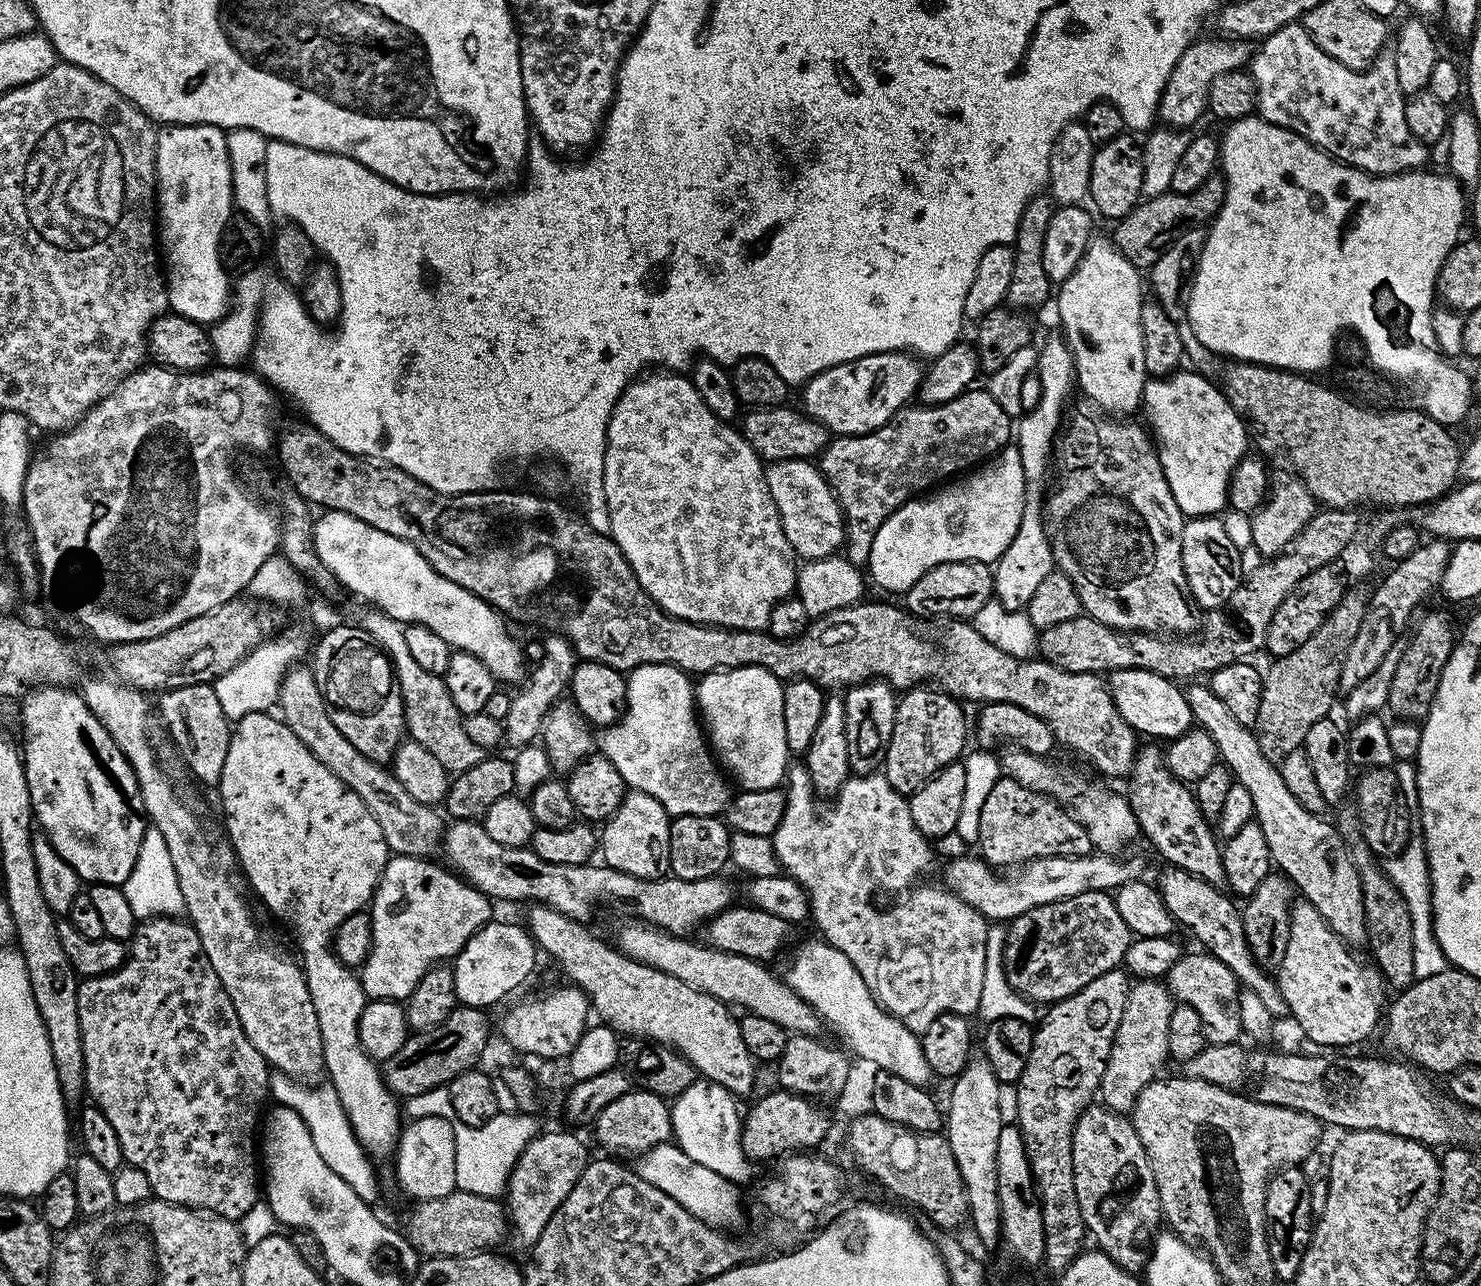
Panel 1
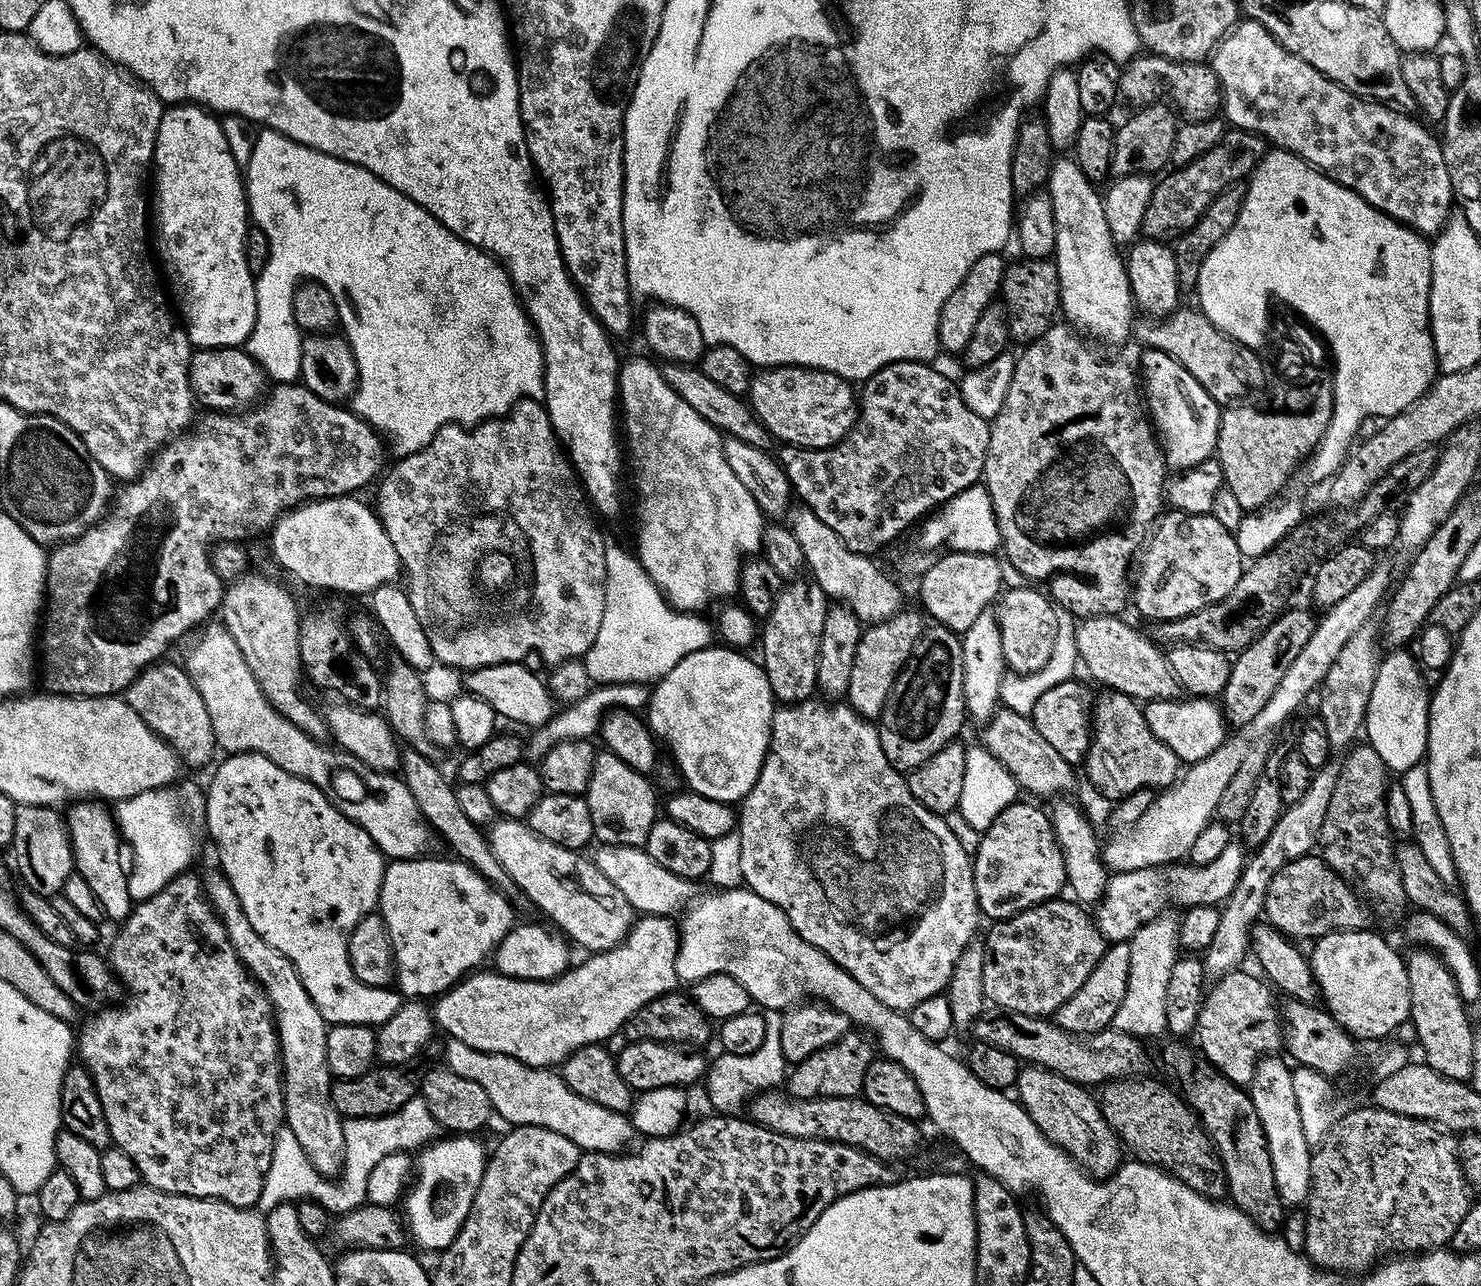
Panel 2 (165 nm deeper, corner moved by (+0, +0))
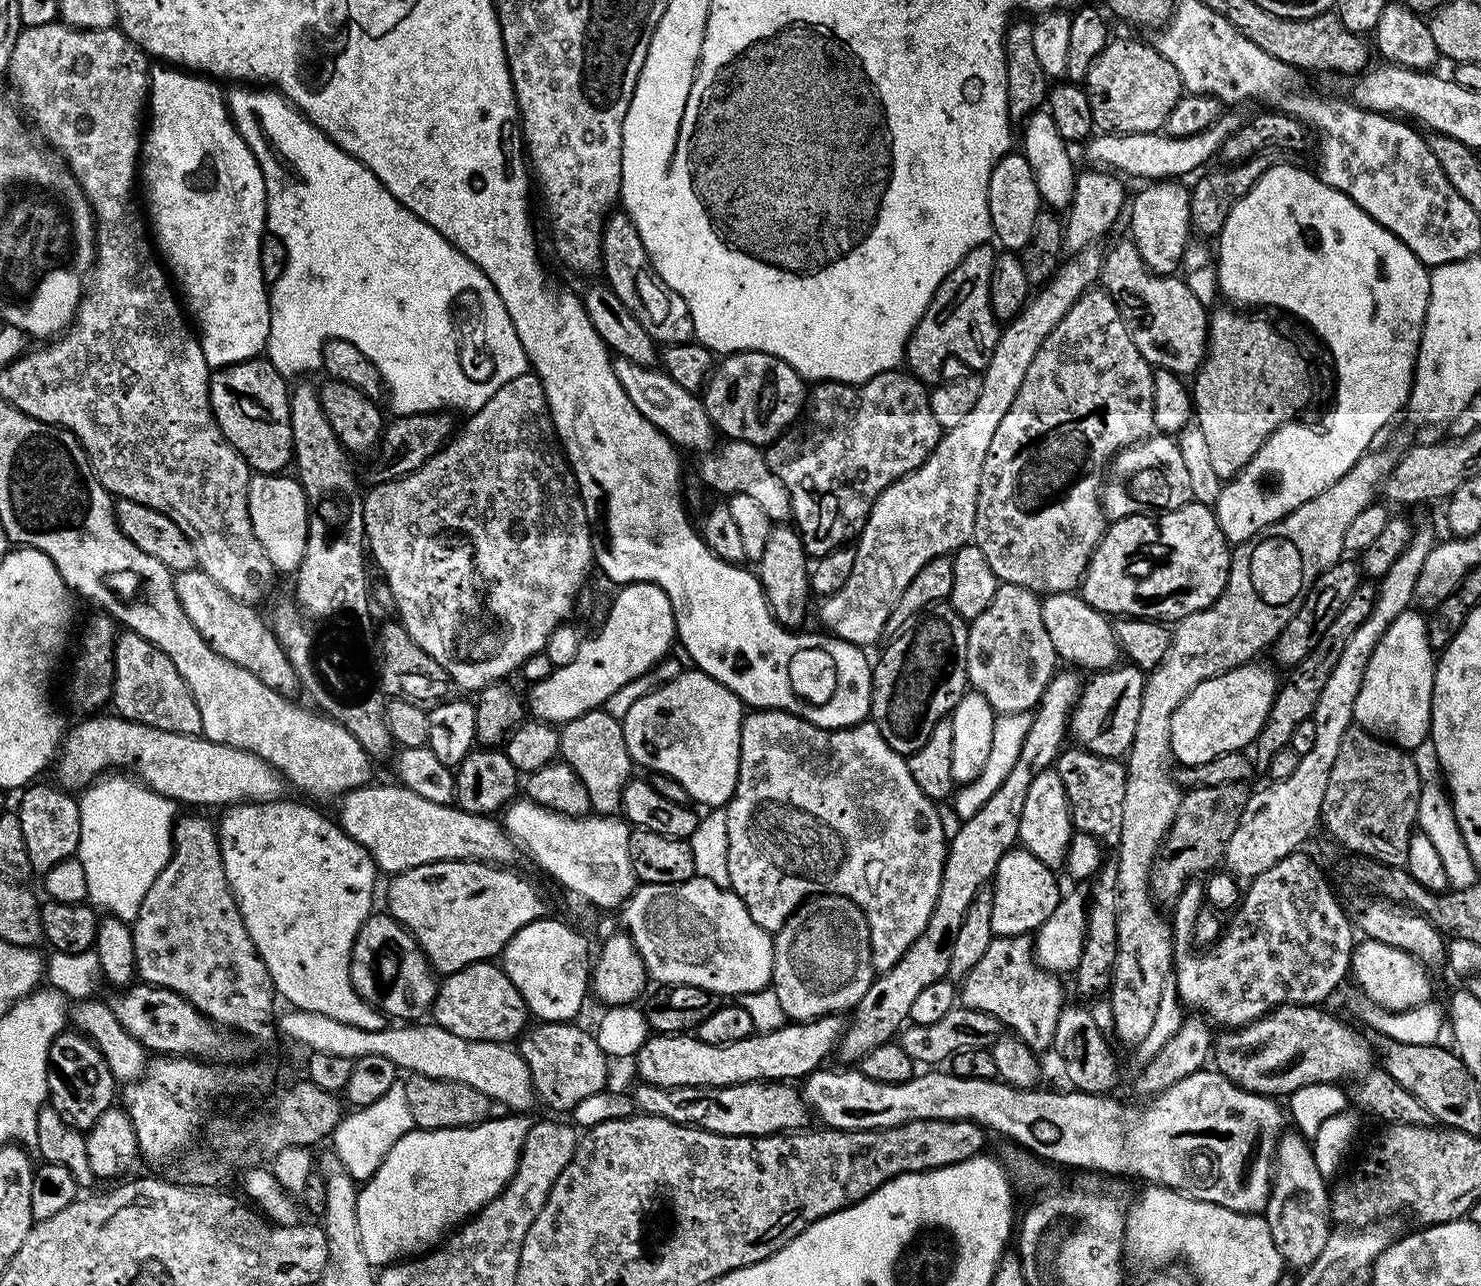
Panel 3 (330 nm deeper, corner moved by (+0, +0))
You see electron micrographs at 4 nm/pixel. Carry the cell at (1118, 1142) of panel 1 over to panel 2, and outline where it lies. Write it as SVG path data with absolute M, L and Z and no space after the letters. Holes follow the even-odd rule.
M1024 1066L1016 1079L1014 1092L1044 1137L1072 1157L1089 1176L1107 1178L1120 1167L1122 1141L1106 1122L1097 1097L1091 1096L1085 1085L1075 1084L1046 1068Z

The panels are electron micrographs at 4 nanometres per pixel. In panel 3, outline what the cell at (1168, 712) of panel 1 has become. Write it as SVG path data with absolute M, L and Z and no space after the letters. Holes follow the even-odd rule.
M1260 662L1243 664L1241 668L1224 672L1220 676L1194 686L1194 690L1190 690L1190 694L1182 702L1182 706L1174 710L1174 718L1170 722L1173 757L1181 765L1191 766L1210 762L1210 758L1218 758L1218 754L1247 749L1255 741L1270 714L1270 706L1276 697L1277 687L1278 676L1275 676L1270 669L1263 668Z

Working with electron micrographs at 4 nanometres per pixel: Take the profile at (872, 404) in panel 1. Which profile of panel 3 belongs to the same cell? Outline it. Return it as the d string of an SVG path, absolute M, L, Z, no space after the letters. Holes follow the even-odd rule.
M734 352L721 360L702 389L704 409L721 437L767 446L800 419L806 403L806 381L782 358L765 352Z

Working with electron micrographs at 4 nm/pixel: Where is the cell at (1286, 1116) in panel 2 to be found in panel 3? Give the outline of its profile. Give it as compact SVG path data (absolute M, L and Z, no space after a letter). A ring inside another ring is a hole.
M1294 1130L1281 1133L1280 1140L1276 1144L1273 1161L1273 1179L1270 1185L1267 1206L1264 1217L1267 1225L1270 1226L1271 1238L1274 1239L1274 1246L1278 1248L1280 1257L1293 1269L1303 1270L1318 1258L1322 1252L1328 1236L1332 1231L1331 1209L1328 1206L1330 1195L1326 1178L1317 1168L1314 1162L1311 1145L1307 1139Z

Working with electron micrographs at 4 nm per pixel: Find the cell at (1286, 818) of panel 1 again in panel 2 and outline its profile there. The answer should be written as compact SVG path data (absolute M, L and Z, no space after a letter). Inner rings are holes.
M1119 615L1089 616L1076 625L1077 654L1082 668L1105 689L1131 696L1137 702L1173 701L1182 689L1168 665L1167 655L1155 640L1131 628Z

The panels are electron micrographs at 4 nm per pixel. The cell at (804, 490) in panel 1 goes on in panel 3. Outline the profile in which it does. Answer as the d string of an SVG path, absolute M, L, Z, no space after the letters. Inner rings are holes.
M617 357L613 364L615 374L622 383L622 388L630 398L630 402L634 402L636 409L673 444L681 449L693 448L698 452L697 454L707 453L715 445L712 443L718 440L716 426L706 414L703 401L697 393L683 390L678 382L674 382L662 370L638 366L620 357Z

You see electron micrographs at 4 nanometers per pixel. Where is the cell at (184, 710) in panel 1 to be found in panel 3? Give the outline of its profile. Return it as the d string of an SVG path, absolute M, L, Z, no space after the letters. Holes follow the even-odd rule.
M124 630L115 637L113 690L110 704L111 707L116 707L113 708L115 715L122 716L126 720L134 720L137 724L187 736L199 736L202 733L202 714L198 714L198 702L194 702L190 686L186 686L182 674L178 674L178 666L174 666L174 662L170 662L168 655L158 650L158 646L154 646L136 632Z

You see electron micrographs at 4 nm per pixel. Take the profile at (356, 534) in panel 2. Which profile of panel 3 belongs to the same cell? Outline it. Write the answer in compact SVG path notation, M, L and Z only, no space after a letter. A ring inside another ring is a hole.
M288 474L253 475L248 482L248 509L254 534L258 542L262 542L262 550L266 550L273 569L277 573L292 574L300 567L306 550L308 499L304 497L299 479L289 476Z

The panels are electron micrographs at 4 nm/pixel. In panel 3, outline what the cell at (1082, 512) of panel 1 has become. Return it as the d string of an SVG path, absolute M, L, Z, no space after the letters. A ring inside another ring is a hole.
M1089 290L1081 294L1070 306L1070 310L1050 330L1050 334L1038 346L1038 354L1034 354L1034 362L1030 362L1030 370L1026 370L1026 378L1022 378L1022 387L1014 397L1010 410L1002 418L998 430L994 430L994 438L990 441L990 450L986 450L986 462L982 462L982 478L976 499L976 513L974 514L974 530L972 540L986 554L986 562L990 562L990 570L994 570L997 581L1006 584L1017 584L1037 594L1050 592L1076 592L1088 569L1092 551L1096 543L1104 536L1106 517L1104 509L1100 507L1098 499L1098 476L1092 471L1096 464L1107 465L1111 457L1131 444L1140 444L1153 435L1154 422L1154 369L1152 365L1138 354L1138 346L1130 338L1122 318L1118 314L1118 306L1103 290Z

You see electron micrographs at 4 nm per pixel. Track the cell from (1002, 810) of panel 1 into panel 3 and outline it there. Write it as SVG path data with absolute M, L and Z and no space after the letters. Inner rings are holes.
M1017 846L1005 852L998 862L996 874L990 881L990 891L994 910L990 914L990 930L993 937L998 936L1028 936L1041 928L1054 914L1062 895L1060 884L1056 881L1057 873L1046 867L1034 854L1030 854Z

